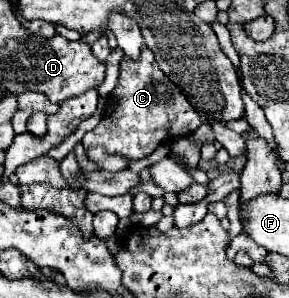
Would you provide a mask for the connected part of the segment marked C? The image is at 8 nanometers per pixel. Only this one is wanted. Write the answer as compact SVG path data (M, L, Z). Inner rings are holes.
M147 48L137 60L121 60L121 74L113 90L113 104L107 108L107 116L102 117L97 128L85 134L83 148L89 150L101 146L107 154L121 154L129 156L129 160L139 160L149 156L161 144L171 144L181 136L193 134L199 126L199 114L187 102L183 92L161 72L153 52Z

